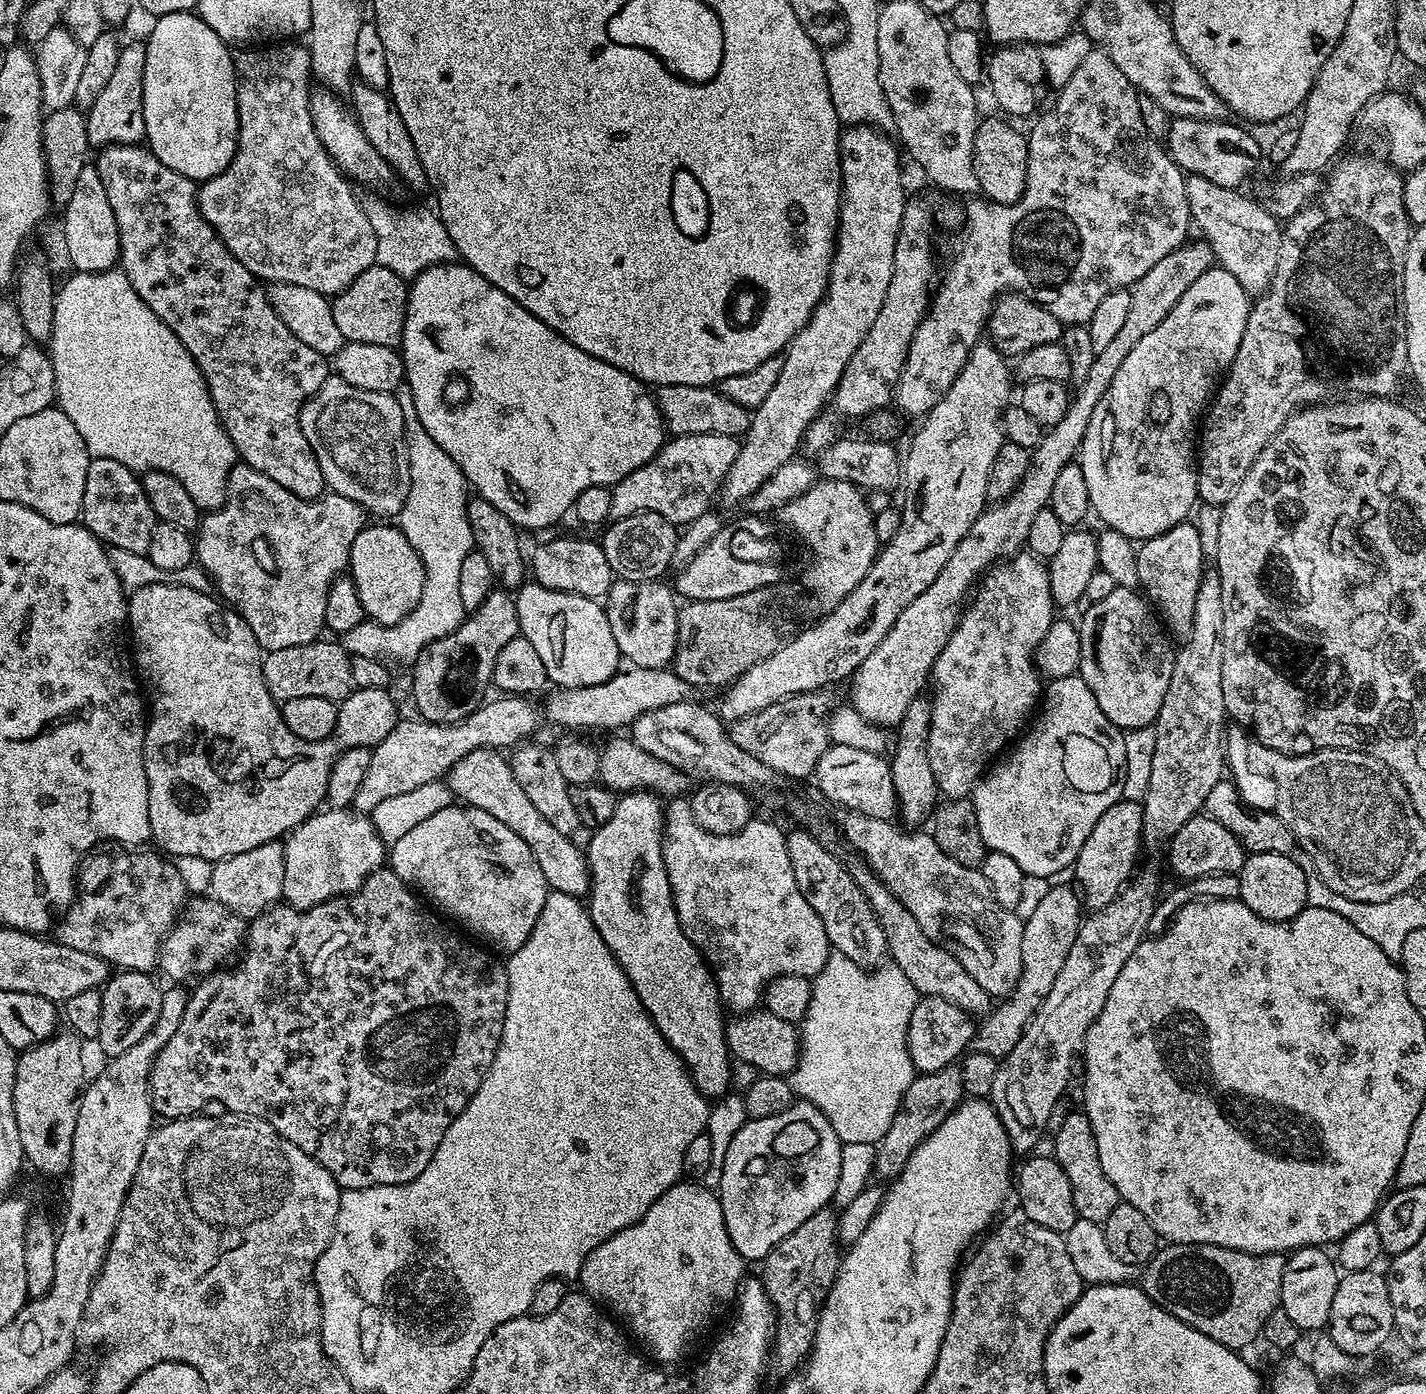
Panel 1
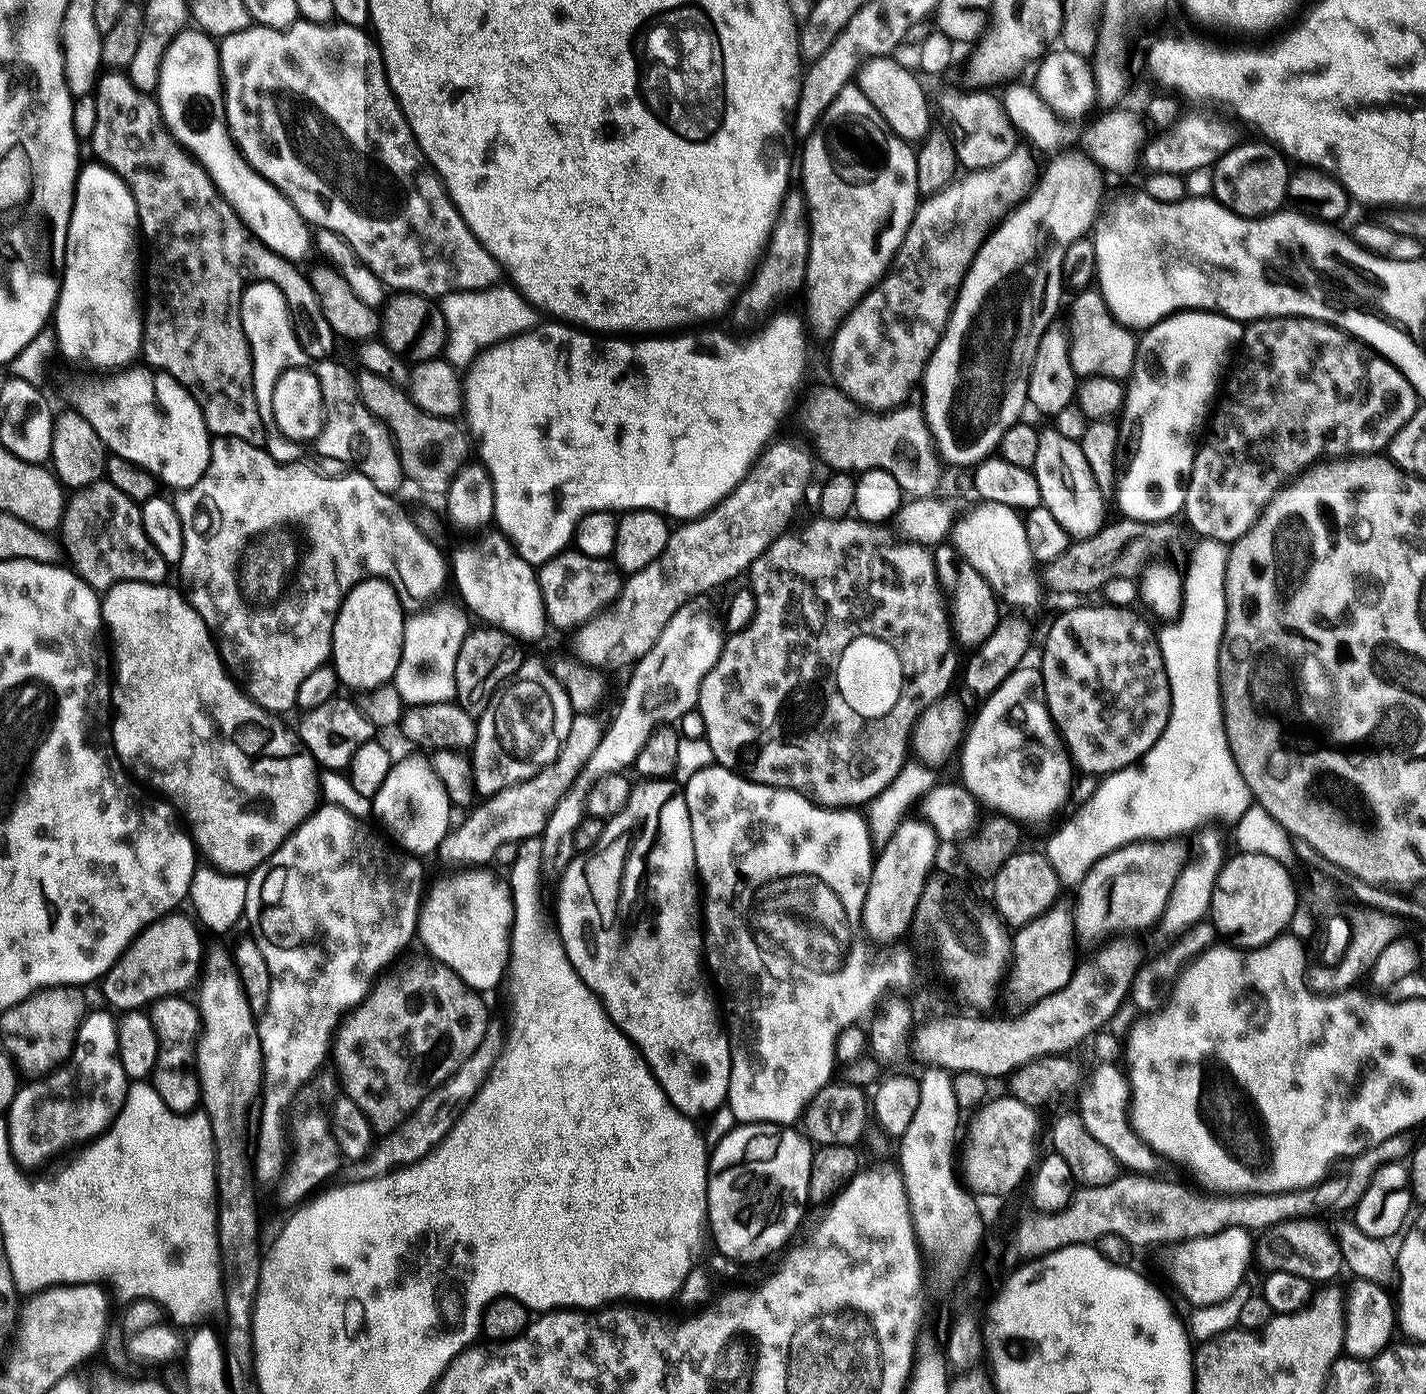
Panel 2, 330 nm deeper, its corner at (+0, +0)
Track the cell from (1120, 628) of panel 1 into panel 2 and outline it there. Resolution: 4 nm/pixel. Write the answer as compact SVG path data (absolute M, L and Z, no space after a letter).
M1097 602L1093 608L1072 608L1069 612L1064 612L1048 628L1048 637L1044 640L1044 653L1038 661L1040 677L1044 683L1044 701L1048 707L1048 713L1052 716L1052 721L1056 724L1056 730L1059 732L1065 747L1068 749L1070 758L1077 769L1084 772L1100 772L1107 774L1117 772L1126 766L1136 763L1158 742L1162 730L1168 721L1168 715L1172 709L1172 695L1168 685L1168 675L1164 669L1163 655L1160 653L1160 641L1157 633L1152 632L1152 628L1136 613L1132 608L1113 608L1112 605L1103 602Z

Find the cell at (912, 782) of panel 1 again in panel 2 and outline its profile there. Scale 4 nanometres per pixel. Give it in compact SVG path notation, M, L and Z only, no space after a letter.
M940 546L935 549L936 583L946 597L946 607L950 613L950 631L957 645L965 644L972 650L979 649L980 645L990 638L1002 619L1001 605L998 603L996 592L986 582L962 553L951 546Z

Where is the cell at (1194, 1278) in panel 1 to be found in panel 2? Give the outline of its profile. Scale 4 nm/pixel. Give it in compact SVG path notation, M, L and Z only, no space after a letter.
M1303 1218L1294 1220L1284 1220L1281 1224L1273 1224L1271 1228L1263 1233L1264 1236L1255 1241L1254 1256L1264 1270L1268 1272L1289 1272L1290 1274L1298 1274L1302 1278L1313 1282L1332 1282L1340 1270L1345 1267L1343 1254L1340 1251L1340 1241L1334 1235L1334 1232L1327 1228L1324 1224L1319 1224L1319 1219L1316 1218Z

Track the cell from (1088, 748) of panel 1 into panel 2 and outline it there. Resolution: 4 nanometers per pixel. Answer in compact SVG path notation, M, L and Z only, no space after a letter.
M1021 666L1004 679L993 692L989 692L980 713L971 717L970 727L959 749L960 776L968 793L975 796L993 813L1008 816L1017 822L1040 824L1048 820L1068 800L1072 792L1072 772L1074 764L1068 749L1064 745L1048 707L1044 701L1044 683L1039 667Z

